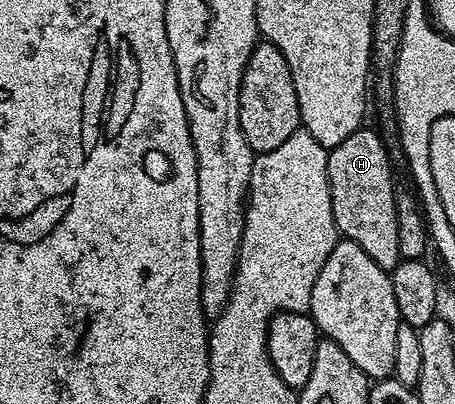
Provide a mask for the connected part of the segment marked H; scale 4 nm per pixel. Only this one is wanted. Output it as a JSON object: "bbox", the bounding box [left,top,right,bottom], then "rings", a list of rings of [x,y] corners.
{"bbox":[326,128,403,271],"rings":[[[373,128],[370,129],[357,129],[348,135],[348,139],[344,139],[344,143],[329,150],[326,162],[332,215],[339,234],[345,240],[356,243],[356,247],[360,247],[360,251],[364,251],[364,255],[376,263],[376,267],[393,271],[403,260],[400,238],[396,232],[398,216],[394,173],[390,170],[390,157],[386,154],[387,142]]]}

